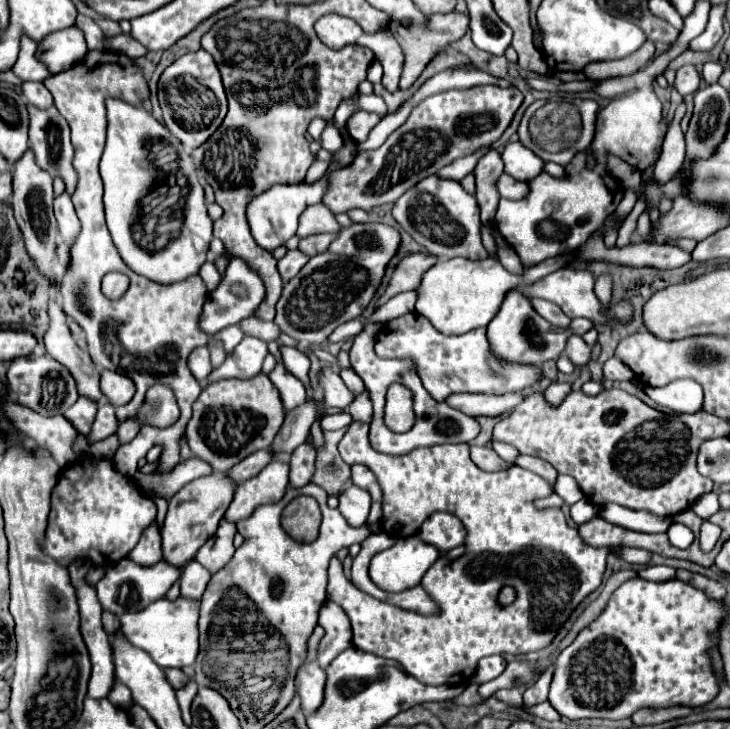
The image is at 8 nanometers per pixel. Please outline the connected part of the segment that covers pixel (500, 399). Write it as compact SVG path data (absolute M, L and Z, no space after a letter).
M450 394L446 404L464 412L466 416L500 416L512 410L516 404L524 400L522 394L504 394L504 396L488 396L488 394Z

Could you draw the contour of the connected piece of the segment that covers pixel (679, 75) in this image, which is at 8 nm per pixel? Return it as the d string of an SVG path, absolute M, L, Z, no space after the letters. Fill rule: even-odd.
M682 66L678 72L676 72L676 82L674 82L674 88L686 96L686 94L694 94L700 86L700 74L696 72L694 66Z

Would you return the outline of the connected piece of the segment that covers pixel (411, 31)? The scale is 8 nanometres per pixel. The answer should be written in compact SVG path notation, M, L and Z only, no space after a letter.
M456 10L444 15L432 14L432 16L428 16L428 24L426 26L414 26L414 24L404 24L404 22L390 22L390 30L392 30L394 38L398 40L398 44L402 46L404 56L406 56L404 70L402 70L402 80L400 80L400 90L408 90L434 56L444 52L448 44L457 41L468 32L469 24L470 18Z

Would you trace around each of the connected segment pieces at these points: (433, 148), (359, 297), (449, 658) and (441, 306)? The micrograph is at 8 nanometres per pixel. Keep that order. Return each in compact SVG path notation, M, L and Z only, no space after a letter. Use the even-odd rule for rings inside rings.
M494 84L472 86L466 90L446 90L428 96L378 150L360 152L348 168L332 170L328 174L328 188L322 204L338 214L348 208L362 208L370 212L374 206L394 202L418 180L432 176L442 166L470 156L480 148L492 146L512 122L522 98L524 96L516 86L500 88Z
M382 222L352 224L340 228L330 248L316 254L282 288L276 304L276 326L290 338L306 344L322 344L340 324L360 318L378 292L388 262L400 248L400 232Z
M352 422L340 440L340 456L346 464L368 466L382 488L382 530L394 538L412 536L420 524L434 512L450 512L458 516L466 528L464 556L450 560L440 557L424 574L422 588L438 604L438 614L424 616L420 612L402 610L388 602L380 602L352 586L344 578L342 562L335 554L328 568L328 600L340 604L348 614L354 630L356 648L376 654L386 660L398 662L406 674L418 678L424 684L460 686L468 684L474 676L480 658L494 654L522 656L538 652L554 642L560 626L570 618L576 606L602 584L606 570L606 548L594 548L586 544L576 528L566 524L560 508L538 510L532 506L536 498L550 496L550 486L544 478L528 472L520 466L510 466L498 472L482 472L468 454L468 444L440 444L430 448L416 448L406 456L388 456L372 450L368 442L368 424ZM514 586L518 596L510 606L498 604L498 588Z
M482 225L482 243L489 252L484 260L468 260L468 258L438 258L438 262L422 276L422 284L418 288L420 298L416 302L416 312L426 316L442 334L466 334L474 328L488 326L488 322L496 316L504 294L512 288L520 288L524 284L522 276L510 274L497 258L497 246L489 226Z

